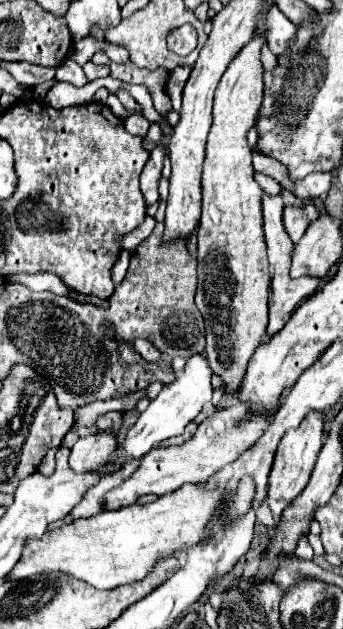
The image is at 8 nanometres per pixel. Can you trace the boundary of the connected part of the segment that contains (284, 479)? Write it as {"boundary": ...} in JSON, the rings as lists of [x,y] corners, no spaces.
{"boundary":[[[310,412],[310,416],[306,416],[306,420],[302,422],[302,426],[290,430],[284,434],[276,458],[274,458],[274,466],[270,472],[270,482],[268,482],[268,506],[274,514],[274,520],[280,522],[280,516],[284,512],[286,506],[290,506],[300,492],[306,488],[312,468],[316,464],[316,458],[320,454],[322,448],[322,428],[324,428],[324,414],[322,412]]]}

